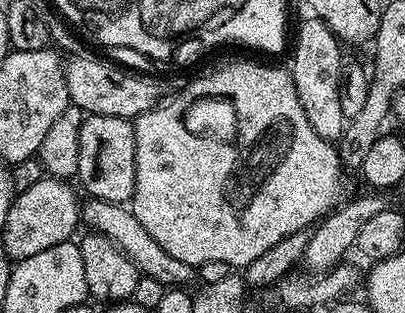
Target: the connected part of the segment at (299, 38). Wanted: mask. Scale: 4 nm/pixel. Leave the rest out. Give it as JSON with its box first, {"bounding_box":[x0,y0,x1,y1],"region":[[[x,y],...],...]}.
{"bounding_box":[289,18,349,142],"region":[[[318,18],[310,19],[301,21],[296,32],[294,29],[293,48],[295,44],[295,53],[291,56],[289,71],[297,86],[297,98],[301,98],[301,110],[305,110],[305,118],[309,118],[309,126],[313,126],[313,130],[317,130],[317,134],[321,134],[321,138],[335,142],[343,133],[343,127],[347,125],[349,119],[345,114],[341,114],[341,94],[339,93],[339,79],[345,63],[342,52],[344,49],[341,47],[339,37],[333,34],[333,30],[325,21]]]}

